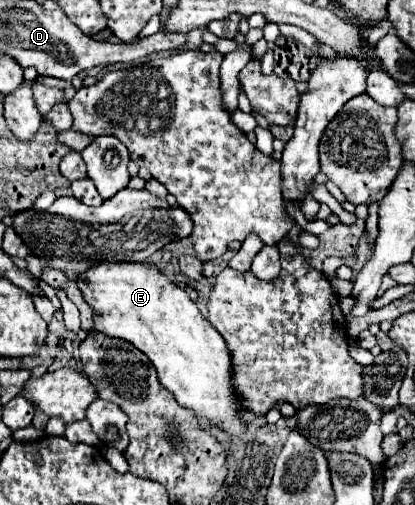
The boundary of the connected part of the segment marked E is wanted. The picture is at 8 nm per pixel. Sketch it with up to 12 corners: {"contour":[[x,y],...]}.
{"contour":[[155,265],[77,275],[93,329],[155,365],[195,415],[241,435],[231,355]]}

